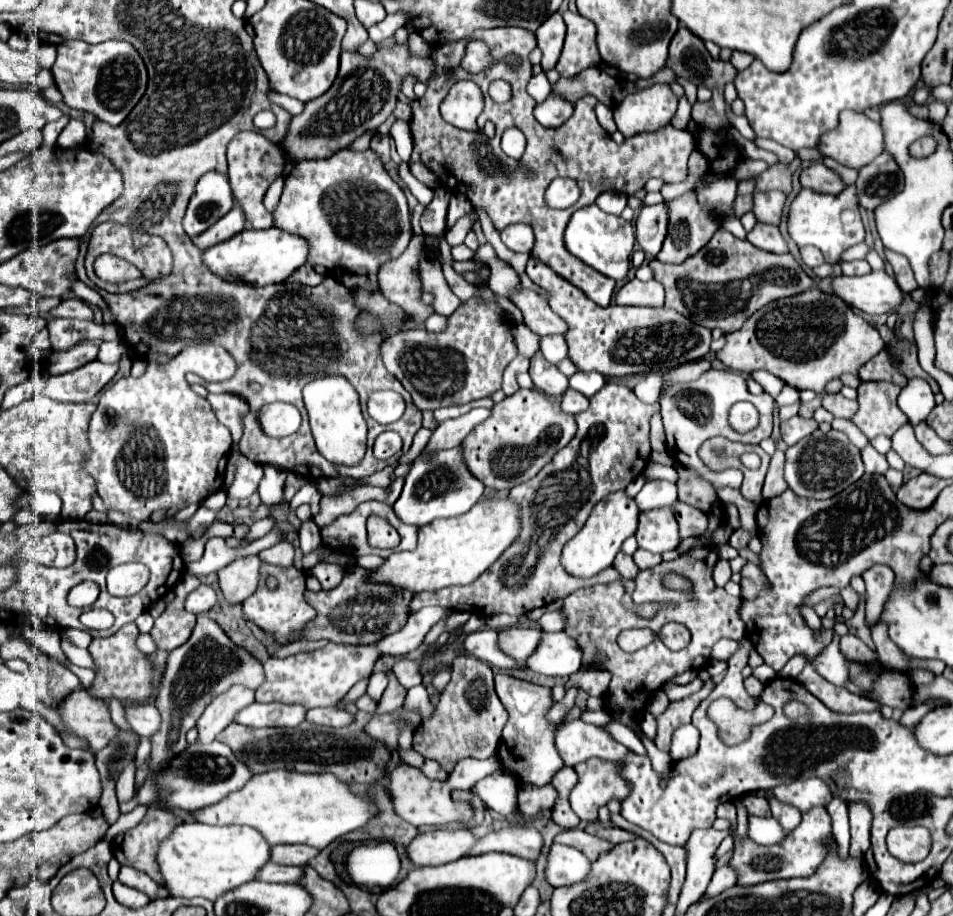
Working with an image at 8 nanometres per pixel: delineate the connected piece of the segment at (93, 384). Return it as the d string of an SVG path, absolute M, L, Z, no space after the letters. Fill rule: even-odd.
M98 360L80 370L50 376L42 396L56 402L90 402L118 372L118 364L102 364Z

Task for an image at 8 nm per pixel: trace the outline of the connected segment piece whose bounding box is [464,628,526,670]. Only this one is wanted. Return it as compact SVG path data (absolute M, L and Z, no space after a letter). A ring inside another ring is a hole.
M476 630L464 636L464 648L468 650L468 654L480 658L482 662L488 662L490 666L498 666L502 670L512 670L512 668L526 668L524 664L514 662L512 658L508 658L506 654L500 652L500 648L496 646L498 642L498 632L496 630Z

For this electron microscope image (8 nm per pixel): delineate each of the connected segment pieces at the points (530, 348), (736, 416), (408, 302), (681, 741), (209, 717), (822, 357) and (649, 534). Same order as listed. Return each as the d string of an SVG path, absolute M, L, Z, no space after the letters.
M524 324L514 328L514 338L520 354L524 354L526 358L532 358L538 352L538 334L528 330Z
M740 402L740 404L734 404L732 410L730 410L730 424L732 428L736 428L738 432L742 430L752 430L756 424L758 424L758 410L754 408L754 404L750 402Z
M424 234L412 236L406 252L392 262L384 262L378 274L380 292L390 302L402 306L402 310L408 312L416 322L424 322L434 312L432 306L426 306L420 298L422 286L418 274L418 258L422 250L426 250Z
M692 724L680 726L672 736L672 750L670 750L672 760L678 762L686 756L692 756L698 750L698 738L700 738L700 734Z
M232 686L224 694L218 694L196 722L196 728L200 732L198 742L212 742L216 734L220 734L228 724L232 724L234 716L252 702L254 690L248 690L246 686Z
M818 288L766 304L740 330L724 334L724 338L724 348L716 352L724 366L744 374L766 370L796 390L808 388L816 394L824 392L824 386L842 374L858 374L860 366L886 346L878 330L844 300Z
M672 508L642 512L636 530L636 540L640 548L652 554L674 550L680 542L680 536L678 536L678 522L674 518Z

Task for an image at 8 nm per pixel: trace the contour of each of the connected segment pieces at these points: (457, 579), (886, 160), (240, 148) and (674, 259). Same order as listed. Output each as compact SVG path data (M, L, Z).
M480 500L462 516L440 518L428 526L418 528L418 546L412 552L394 552L382 566L366 570L366 582L384 582L392 588L418 592L434 592L446 586L464 586L486 572L498 556L518 538L520 508L504 500Z
M880 154L868 166L862 166L858 170L858 202L862 208L874 210L878 204L896 196L902 190L902 184L904 176L892 156Z
M240 132L228 144L228 168L230 168L228 178L230 178L232 196L236 204L242 208L244 218L256 230L272 226L272 216L266 212L262 198L268 186L274 182L274 178L284 172L284 166L286 166L286 154L278 146L278 142L268 142L264 136L256 132Z
M692 192L680 196L672 202L666 202L666 206L668 206L668 212L670 212L670 226L668 226L668 236L664 240L664 246L662 246L662 250L658 252L656 258L660 262L666 262L666 264L680 264L710 242L714 232L720 228L720 222L714 214L700 208L696 194L692 194Z

